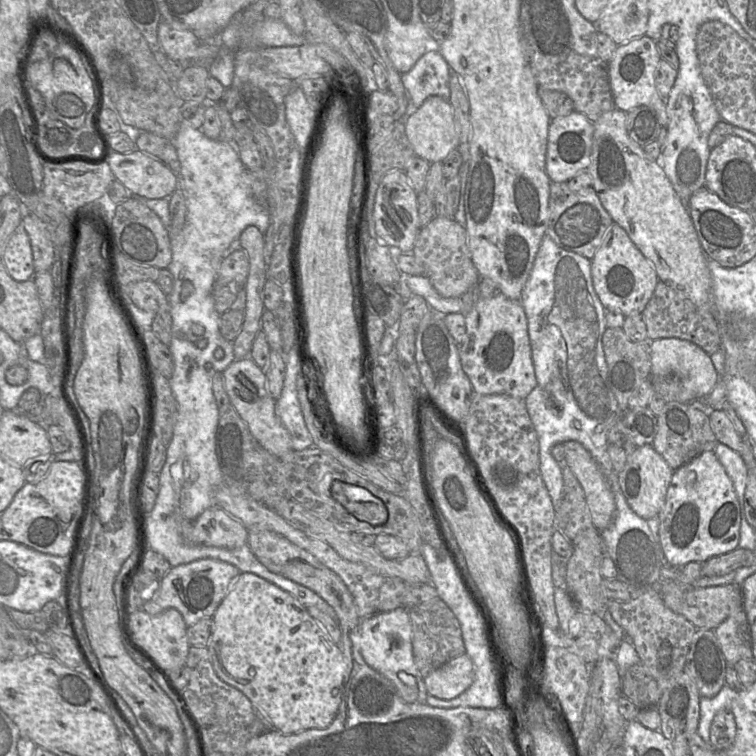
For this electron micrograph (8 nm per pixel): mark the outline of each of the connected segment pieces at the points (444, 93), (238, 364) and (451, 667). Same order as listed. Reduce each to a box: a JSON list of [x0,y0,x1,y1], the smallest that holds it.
[[401,48,451,110],[223,356,292,456],[423,654,473,700]]

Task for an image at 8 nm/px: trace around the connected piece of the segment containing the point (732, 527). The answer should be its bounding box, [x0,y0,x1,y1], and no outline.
[659,451,740,568]

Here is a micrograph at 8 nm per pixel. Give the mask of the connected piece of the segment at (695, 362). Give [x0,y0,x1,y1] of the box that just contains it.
[649,338,721,399]

